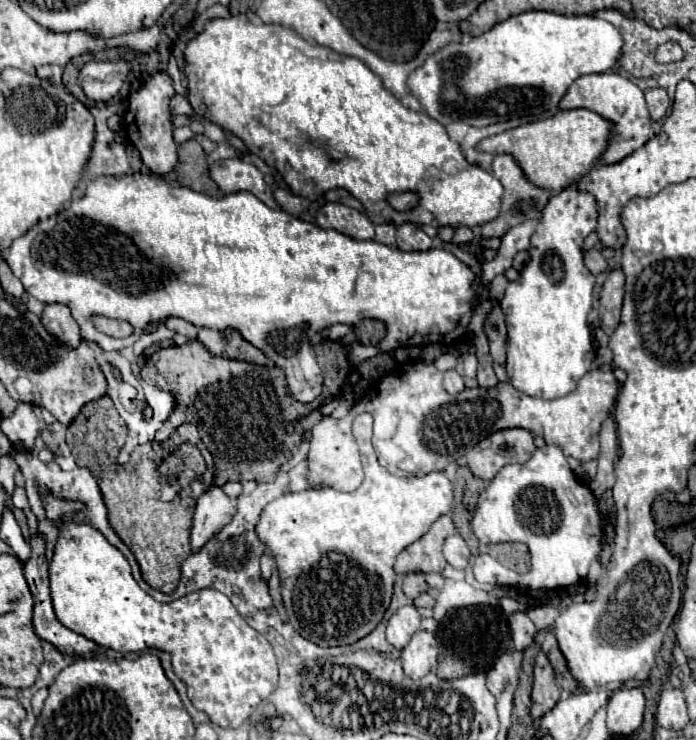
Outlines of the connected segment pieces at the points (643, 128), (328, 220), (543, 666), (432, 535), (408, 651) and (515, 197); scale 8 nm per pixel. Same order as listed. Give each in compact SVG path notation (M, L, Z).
M604 72L604 74L580 76L568 88L564 98L560 100L560 110L572 110L572 108L580 108L580 106L600 114L604 120L608 120L612 124L610 140L608 140L606 150L600 156L598 164L618 164L626 156L640 150L654 136L654 128L652 128L652 120L650 120L650 114L646 108L644 92L622 74Z
M326 204L318 210L316 220L322 228L334 228L356 240L372 240L376 234L374 224L364 214L344 204Z
M544 652L538 654L534 664L534 684L532 684L532 708L530 716L532 720L542 718L546 712L550 712L556 706L556 682L552 666Z
M444 514L430 526L430 530L420 540L416 540L414 544L410 544L400 552L394 564L396 574L416 572L416 570L442 572L446 566L442 546L446 536L450 534L454 534L454 524L452 524L452 518Z
M418 630L402 648L402 666L410 678L422 678L436 666L438 646L434 632Z
M500 154L500 156L494 158L492 172L494 172L494 176L496 176L496 178L502 182L502 186L504 186L504 198L502 198L502 208L500 208L498 218L494 218L492 222L488 222L488 224L482 226L482 236L486 236L486 238L502 238L512 226L522 224L522 222L530 216L530 210L532 210L532 218L538 218L538 216L540 216L540 210L544 208L544 202L546 202L546 190L532 186L532 184L524 178L524 174L522 174L522 170L518 168L518 164L514 162L514 158L508 156L508 154Z

